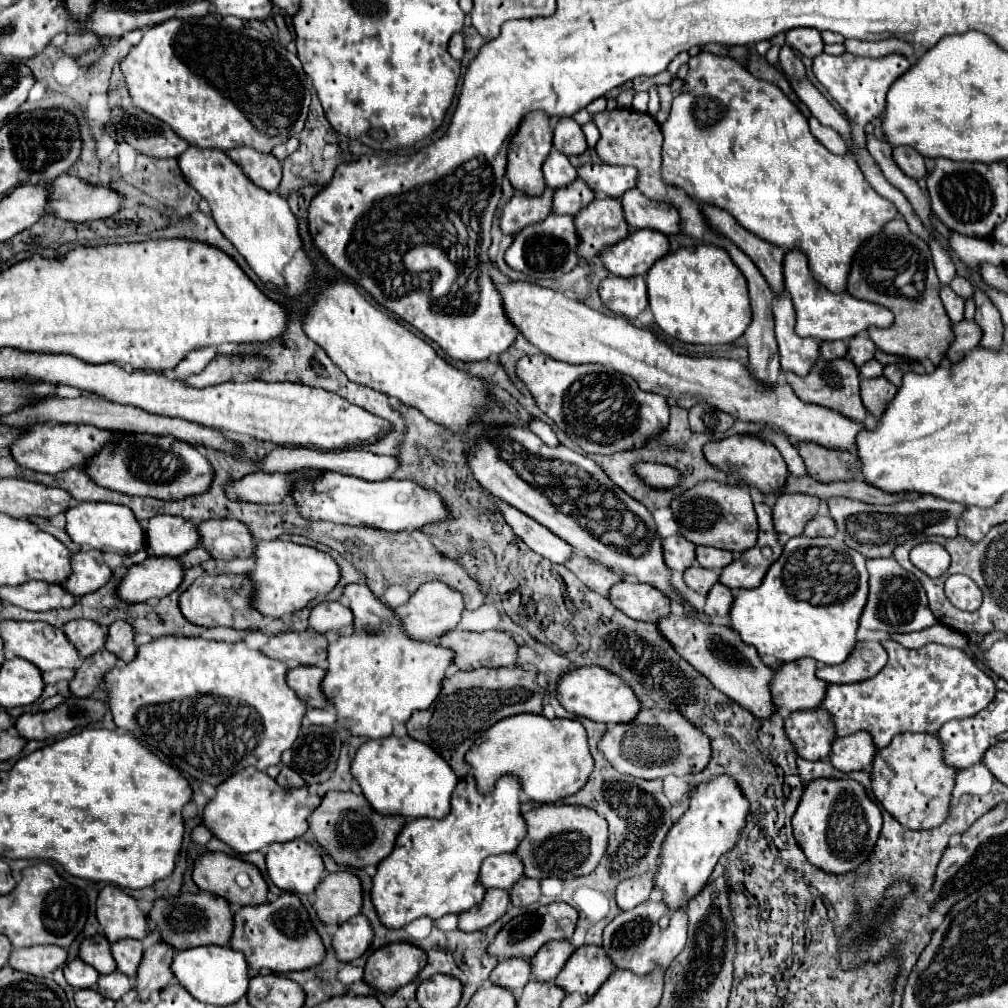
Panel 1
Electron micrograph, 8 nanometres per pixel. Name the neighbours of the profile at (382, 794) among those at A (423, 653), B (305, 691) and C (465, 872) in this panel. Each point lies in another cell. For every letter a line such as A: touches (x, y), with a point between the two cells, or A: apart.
A: touches (379, 738)
B: apart
C: touches (444, 815)

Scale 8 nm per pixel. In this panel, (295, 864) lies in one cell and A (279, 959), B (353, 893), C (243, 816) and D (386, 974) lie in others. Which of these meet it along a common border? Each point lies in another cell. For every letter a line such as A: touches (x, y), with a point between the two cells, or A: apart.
A: touches (291, 891)
B: touches (319, 882)
C: touches (283, 842)
D: apart

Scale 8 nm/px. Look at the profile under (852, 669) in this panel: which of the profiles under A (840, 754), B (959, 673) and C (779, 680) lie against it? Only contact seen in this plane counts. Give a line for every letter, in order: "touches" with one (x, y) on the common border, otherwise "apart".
A: apart
B: touches (868, 677)
C: touches (819, 676)

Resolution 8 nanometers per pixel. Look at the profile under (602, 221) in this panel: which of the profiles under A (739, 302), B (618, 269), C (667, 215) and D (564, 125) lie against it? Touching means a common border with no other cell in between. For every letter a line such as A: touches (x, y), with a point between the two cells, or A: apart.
A: apart
B: touches (614, 243)
C: touches (623, 215)
D: apart

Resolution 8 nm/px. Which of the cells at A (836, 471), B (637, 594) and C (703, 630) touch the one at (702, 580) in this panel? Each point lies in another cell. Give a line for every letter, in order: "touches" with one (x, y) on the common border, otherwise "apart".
A: apart
B: apart
C: apart

